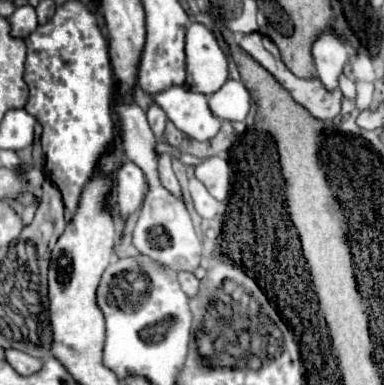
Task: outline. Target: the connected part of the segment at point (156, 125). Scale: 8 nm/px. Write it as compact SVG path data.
M152 103L150 109L146 111L146 115L148 115L148 123L150 123L154 135L164 141L164 127L166 127L166 121L168 121L166 119L166 113L156 103Z

